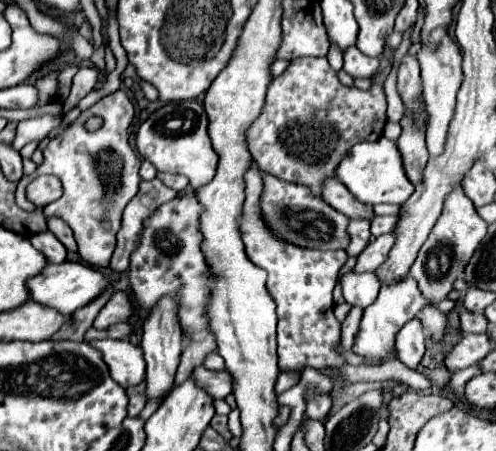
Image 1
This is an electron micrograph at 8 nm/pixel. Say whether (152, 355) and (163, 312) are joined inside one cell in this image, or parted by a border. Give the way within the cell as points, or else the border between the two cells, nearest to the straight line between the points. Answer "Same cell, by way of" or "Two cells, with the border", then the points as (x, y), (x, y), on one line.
Same cell, by way of (162, 331)

